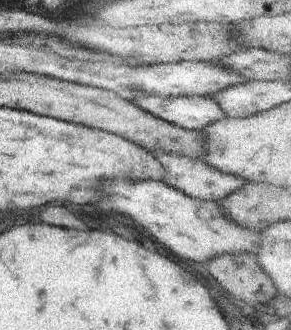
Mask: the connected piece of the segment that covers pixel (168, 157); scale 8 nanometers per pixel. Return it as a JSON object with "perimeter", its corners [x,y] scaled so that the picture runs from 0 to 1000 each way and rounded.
{"perimeter":[[[560,455],[526,467],[567,515],[560,552],[656,600],[759,612],[849,558],[849,545],[739,515],[732,503],[677,482],[581,467]]]}

